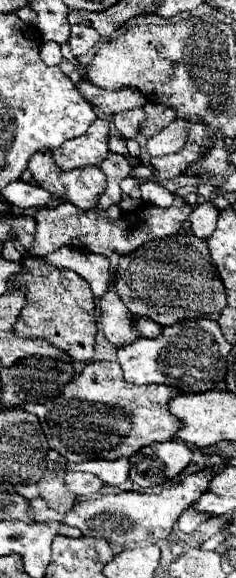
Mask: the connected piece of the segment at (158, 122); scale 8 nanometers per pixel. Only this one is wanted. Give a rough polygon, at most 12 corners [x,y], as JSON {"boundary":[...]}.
{"boundary":[[148,102],[146,120],[140,126],[144,138],[152,138],[176,112],[164,104]]}

